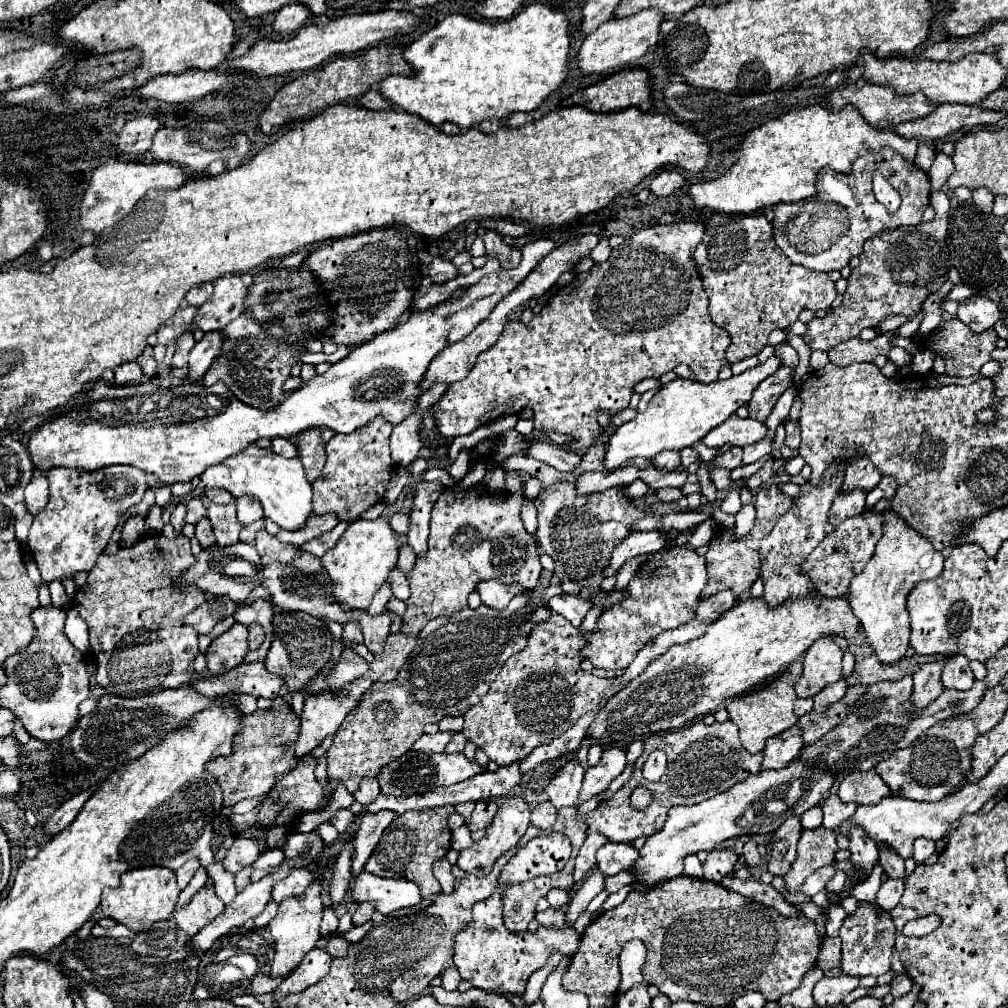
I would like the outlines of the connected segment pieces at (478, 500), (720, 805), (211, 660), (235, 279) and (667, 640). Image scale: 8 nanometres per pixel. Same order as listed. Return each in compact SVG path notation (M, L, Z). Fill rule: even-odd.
M474 485L468 491L446 489L438 497L430 519L428 551L424 557L418 557L412 573L408 575L412 595L406 601L406 613L402 617L404 635L418 635L428 621L438 617L452 617L454 613L466 609L468 595L478 587L480 581L496 579L506 585L524 585L526 589L534 589L538 585L538 577L542 571L542 565L538 561L538 547L532 535L528 535L522 525L520 509L522 509L520 493L512 493L508 499L492 499L480 485Z
M794 761L784 769L762 771L754 777L748 777L746 781L734 785L730 791L714 795L702 803L674 805L668 813L666 825L654 833L654 837L648 837L646 845L640 849L640 859L634 865L636 879L646 885L654 885L682 877L684 857L690 853L698 853L702 849L710 851L724 839L736 835L766 835L776 831L788 817L788 807L780 815L772 815L772 805L780 805L776 793L782 785L788 785L794 779L802 779L802 771L802 763Z
M234 623L226 633L216 637L206 651L208 671L214 675L226 673L242 663L248 651L248 627L242 623Z
M230 275L214 281L214 295L200 307L200 313L196 315L196 327L200 327L204 333L220 331L244 311L246 293L248 289L242 285L240 275Z
M720 591L714 597L700 601L696 615L676 627L662 631L652 641L648 641L636 655L636 659L628 665L622 677L602 679L588 671L582 671L582 649L586 647L584 635L560 613L550 611L550 617L542 623L536 623L526 639L526 647L514 653L498 673L496 681L490 685L486 697L464 715L462 733L468 741L476 745L476 749L484 751L490 761L496 761L500 767L522 761L532 749L548 743L550 739L560 737L566 729L570 729L582 715L600 707L606 689L610 687L626 687L634 681L650 661L664 655L672 645L686 643L694 637L700 637L706 631L706 625L718 619L722 613L732 609L736 597L730 591Z

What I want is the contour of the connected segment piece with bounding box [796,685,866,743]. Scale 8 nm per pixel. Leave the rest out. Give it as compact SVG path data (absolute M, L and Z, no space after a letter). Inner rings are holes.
M856 685L856 687L848 687L846 691L846 697L834 705L834 709L828 709L828 713L822 713L822 715L814 715L814 713L808 713L806 717L800 717L796 727L802 731L802 741L804 743L814 743L816 739L820 739L824 733L828 733L834 725L838 725L838 721L848 713L846 709L854 703L854 699L864 693L866 687L862 685Z

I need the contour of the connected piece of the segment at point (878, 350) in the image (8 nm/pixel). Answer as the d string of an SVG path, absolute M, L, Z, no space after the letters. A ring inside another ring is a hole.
M894 333L878 335L872 341L862 341L860 337L854 337L850 341L838 343L836 347L832 347L828 351L830 363L846 367L846 365L852 365L856 361L872 361L878 355L888 355L888 351L892 347L890 337L894 337Z

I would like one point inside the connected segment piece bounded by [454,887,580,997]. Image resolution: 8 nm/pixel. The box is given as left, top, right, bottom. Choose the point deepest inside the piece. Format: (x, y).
(486, 954)

